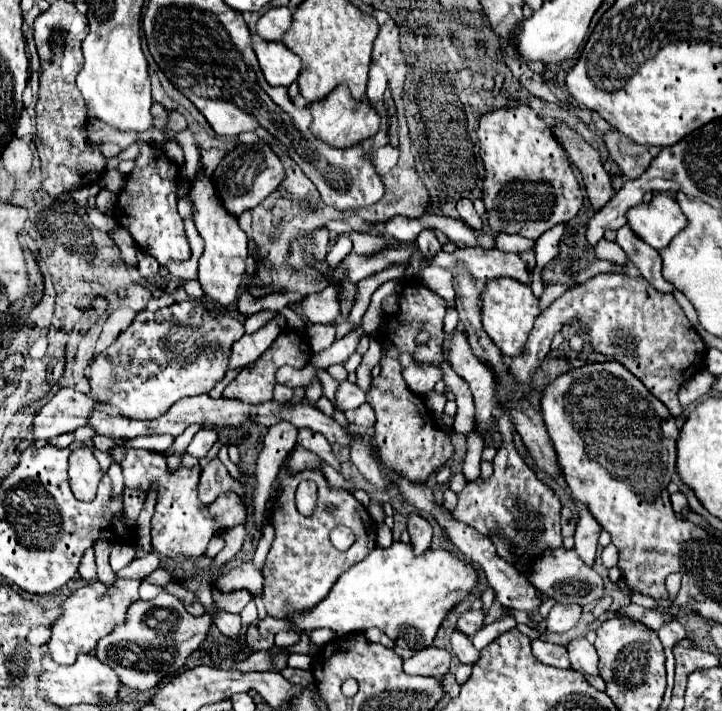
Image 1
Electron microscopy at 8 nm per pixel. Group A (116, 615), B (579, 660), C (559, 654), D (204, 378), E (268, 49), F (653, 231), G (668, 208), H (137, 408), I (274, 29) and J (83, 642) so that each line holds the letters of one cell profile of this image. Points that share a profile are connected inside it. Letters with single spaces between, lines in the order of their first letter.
A J
B
C
D H
E
F G
I

